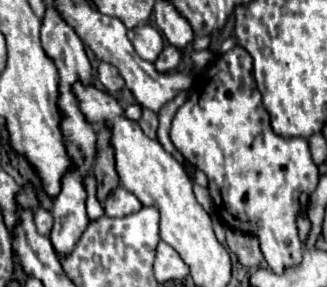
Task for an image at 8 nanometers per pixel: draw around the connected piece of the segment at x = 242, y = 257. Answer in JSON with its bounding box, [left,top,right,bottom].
[226,228,264,270]

